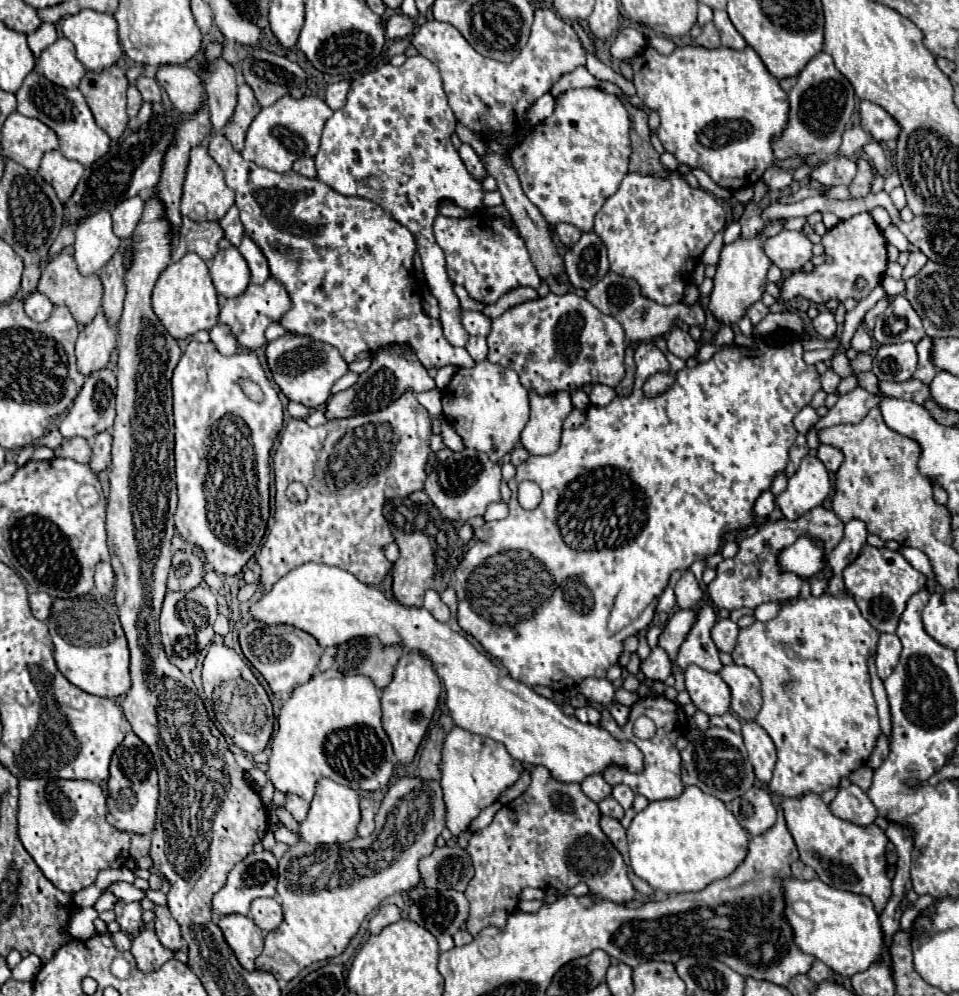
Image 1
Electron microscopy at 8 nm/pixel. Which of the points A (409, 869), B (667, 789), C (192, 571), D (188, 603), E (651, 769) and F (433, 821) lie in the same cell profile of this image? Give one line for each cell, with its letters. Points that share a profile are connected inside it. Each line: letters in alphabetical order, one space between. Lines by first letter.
A F
B E
C
D

